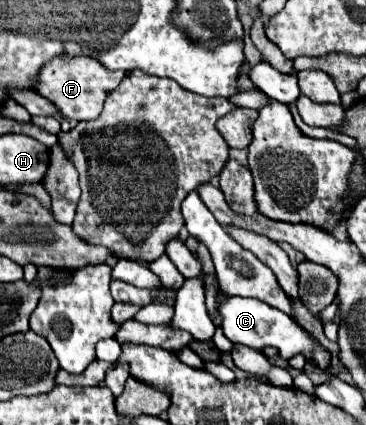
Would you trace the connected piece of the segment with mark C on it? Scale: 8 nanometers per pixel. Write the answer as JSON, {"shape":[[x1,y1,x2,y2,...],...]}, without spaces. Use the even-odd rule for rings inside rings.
{"shape":[[218,294,218,310,224,316,222,332,230,342,240,342,240,344,252,346,256,350,262,350,264,346,274,346,280,350,280,356,286,360,304,352,304,356,308,360,314,360,314,364,318,364,320,368,326,368,330,364,330,354,320,344,316,344,302,326,298,326,284,312,280,312,260,300,238,298,238,296,234,296,232,300,220,300,220,294]]}

